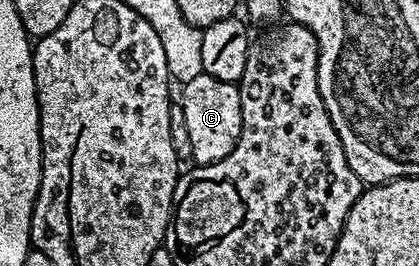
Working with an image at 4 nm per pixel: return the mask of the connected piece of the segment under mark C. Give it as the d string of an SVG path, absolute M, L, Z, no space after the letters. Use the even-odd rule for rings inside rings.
M202 74L194 81L183 84L182 104L186 117L186 128L190 137L190 158L192 163L203 165L222 161L236 147L242 129L242 101L240 88L235 83L218 81L214 77Z

